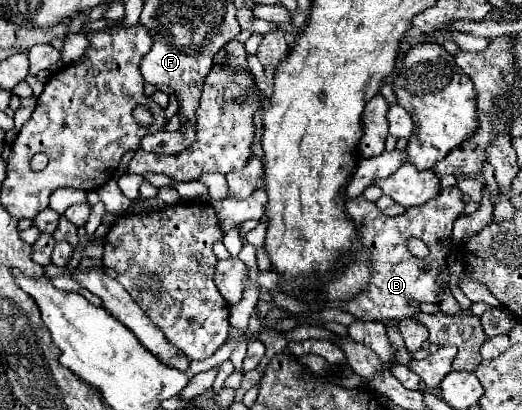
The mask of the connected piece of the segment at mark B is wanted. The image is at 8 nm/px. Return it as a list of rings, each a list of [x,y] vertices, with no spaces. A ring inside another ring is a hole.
[[[454,184],[446,190],[440,190],[440,194],[432,200],[428,200],[422,206],[412,206],[400,216],[384,216],[374,202],[368,202],[366,198],[358,196],[346,202],[346,212],[352,216],[354,224],[358,224],[360,240],[364,246],[372,250],[372,266],[374,276],[370,280],[370,286],[364,294],[358,294],[356,298],[348,302],[330,304],[344,312],[354,314],[358,320],[380,320],[380,318],[408,318],[418,312],[418,308],[410,306],[410,302],[440,302],[442,286],[438,282],[440,266],[448,260],[448,240],[452,236],[452,224],[464,210],[464,200],[460,188]],[[408,238],[422,238],[422,242],[430,248],[430,254],[426,258],[428,270],[424,270],[424,260],[412,256],[406,248]],[[436,240],[444,240],[444,246]]]

